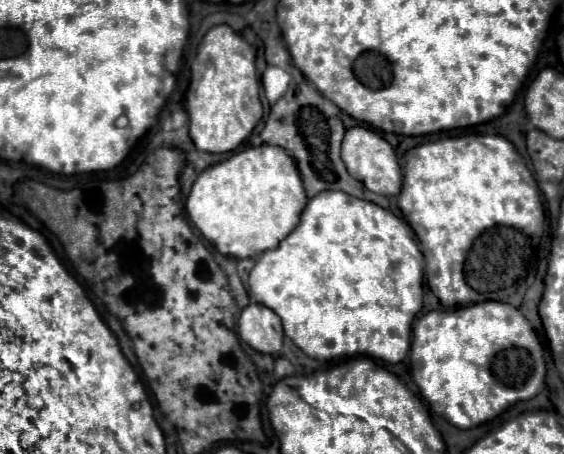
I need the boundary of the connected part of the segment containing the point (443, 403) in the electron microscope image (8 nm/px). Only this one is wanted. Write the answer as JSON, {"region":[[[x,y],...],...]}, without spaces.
{"region":[[[485,301],[453,311],[429,311],[413,323],[410,348],[411,375],[421,395],[433,413],[459,429],[471,429],[491,421],[491,415],[503,413],[517,401],[533,399],[543,389],[547,371],[543,347],[525,315],[509,303]]]}

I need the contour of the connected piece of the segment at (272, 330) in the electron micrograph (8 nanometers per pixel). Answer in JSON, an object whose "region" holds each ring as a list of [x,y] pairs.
{"region":[[[249,303],[239,317],[237,325],[239,337],[259,353],[275,355],[283,345],[283,327],[281,319],[259,303]]]}

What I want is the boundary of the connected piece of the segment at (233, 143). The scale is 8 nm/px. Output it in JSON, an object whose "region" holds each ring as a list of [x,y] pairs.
{"region":[[[229,25],[211,27],[199,43],[191,65],[191,83],[187,91],[189,135],[199,151],[233,151],[261,121],[263,105],[259,101],[259,77],[255,61],[253,47]]]}

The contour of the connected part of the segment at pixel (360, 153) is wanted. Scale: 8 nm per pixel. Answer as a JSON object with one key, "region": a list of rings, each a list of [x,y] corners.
{"region":[[[351,127],[343,139],[343,161],[347,163],[347,171],[351,177],[361,181],[369,191],[379,195],[399,195],[401,191],[401,167],[397,163],[397,155],[393,147],[375,131],[365,127]]]}

